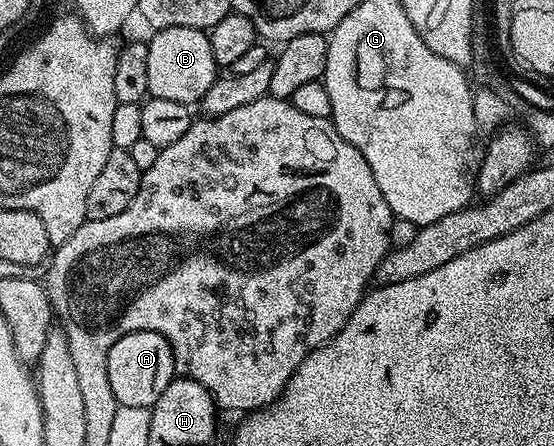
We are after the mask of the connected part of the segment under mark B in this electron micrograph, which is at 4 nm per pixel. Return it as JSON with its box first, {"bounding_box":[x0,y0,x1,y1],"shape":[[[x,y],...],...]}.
{"bounding_box":[147,26,217,106],"shape":[[[173,26],[160,28],[155,37],[147,40],[149,46],[149,93],[157,98],[169,98],[169,102],[181,102],[188,106],[200,103],[217,79],[217,65],[213,58],[213,46],[209,46],[207,32],[201,28]]]}

